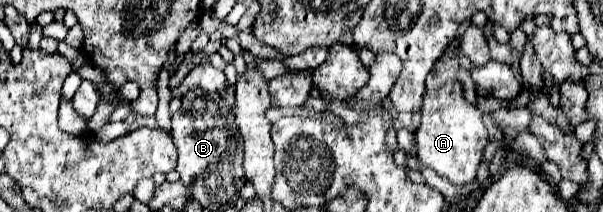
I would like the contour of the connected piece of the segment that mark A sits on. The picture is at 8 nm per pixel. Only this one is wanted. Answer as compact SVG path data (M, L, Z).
M457 49L445 51L445 55L435 63L433 71L427 75L427 81L425 81L427 95L423 99L423 105L427 105L427 111L423 111L421 107L423 121L417 131L417 161L421 165L435 169L439 175L447 177L449 181L457 179L453 175L459 175L461 179L469 177L473 181L479 169L479 161L483 157L483 149L489 143L489 137L481 121L483 111L479 107L473 107L465 99L461 85L455 79L459 71L457 53L459 53Z

